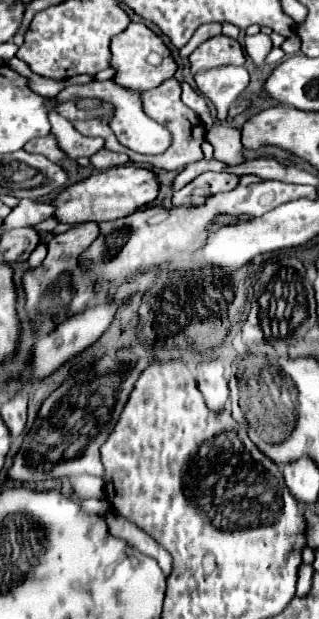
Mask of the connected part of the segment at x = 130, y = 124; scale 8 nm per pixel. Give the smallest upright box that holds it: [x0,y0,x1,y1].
[57,80,171,154]

